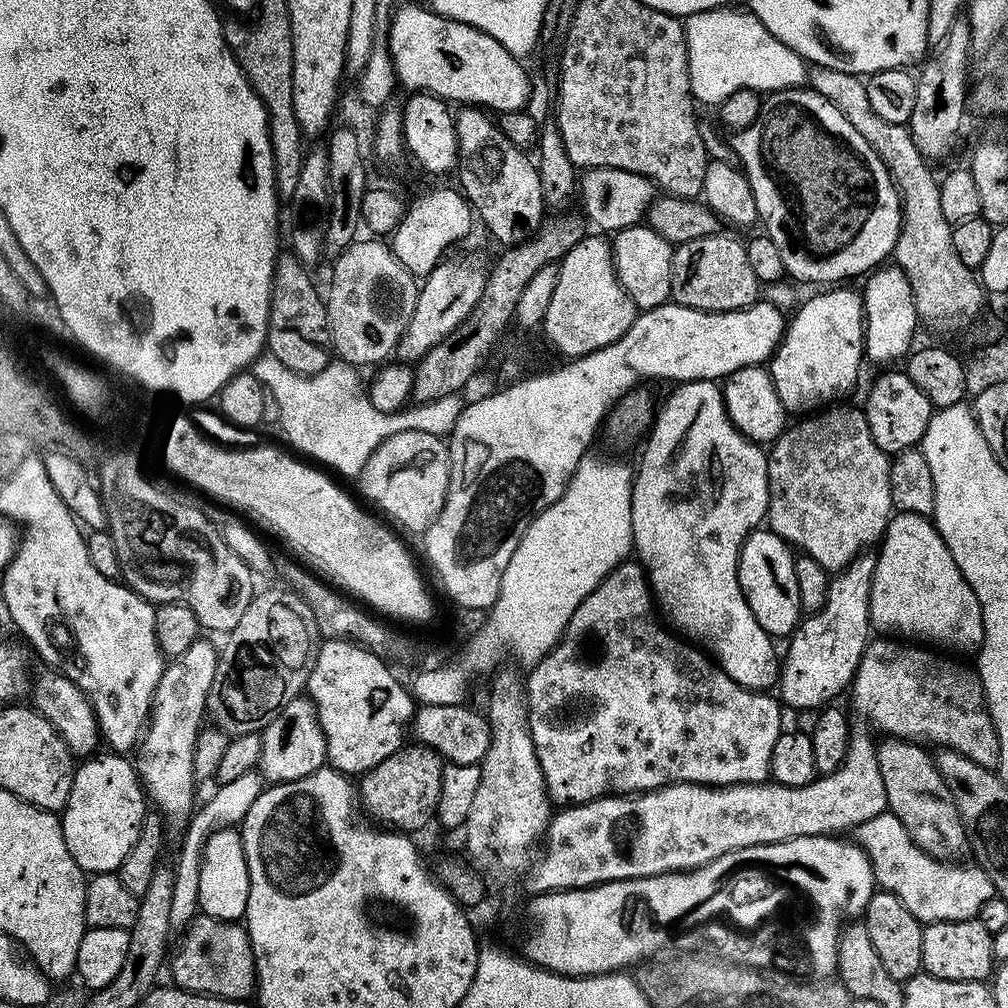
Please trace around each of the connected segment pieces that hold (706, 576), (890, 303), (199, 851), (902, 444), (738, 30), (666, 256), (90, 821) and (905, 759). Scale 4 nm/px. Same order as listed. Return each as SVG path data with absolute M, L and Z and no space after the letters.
M690 380L677 383L673 388L676 389L655 413L644 453L640 456L640 469L637 467L634 472L634 556L648 577L648 586L659 611L664 611L672 619L671 627L711 653L721 672L725 672L731 680L744 688L751 688L753 692L763 692L777 683L778 652L776 656L773 637L758 626L742 594L738 582L738 562L744 539L757 531L768 515L768 457L757 441L747 440L732 425L719 383Z
M895 266L877 267L864 282L862 299L864 301L864 350L867 359L873 360L876 364L884 364L880 366L891 365L888 364L891 360L903 361L913 347L912 335L916 332L916 324L918 325L910 282L903 270Z
M253 770L242 774L242 778L234 778L234 782L226 782L217 787L217 792L193 811L186 827L183 829L184 841L180 844L180 857L174 863L174 890L170 900L170 926L173 930L183 930L196 919L200 903L198 902L198 878L200 863L206 842L210 834L220 828L231 828L239 825L254 806L262 791L262 777L259 771Z
M892 370L881 371L884 373L873 382L868 397L862 401L862 407L876 445L883 452L895 454L917 447L923 441L934 409L930 398L926 398L926 394L922 394L922 390L910 382L907 371L888 371Z
M711 8L683 21L690 86L699 103L701 100L704 104L719 106L735 91L748 88L759 94L771 94L805 83L805 60L774 38L754 13L737 8Z
M639 223L633 228L624 228L611 237L612 265L616 271L618 282L626 290L626 294L635 302L637 309L653 308L669 303L672 295L670 278L672 277L673 245L666 238Z
M124 754L93 755L72 774L70 798L66 802L60 825L66 838L66 850L86 874L116 872L138 842L146 815L146 793L133 761Z
M895 738L881 741L876 757L882 770L882 782L886 786L887 811L893 812L898 822L906 826L910 838L914 838L925 854L937 858L959 857L956 855L966 848L970 837L942 774L938 774L933 753L916 742Z

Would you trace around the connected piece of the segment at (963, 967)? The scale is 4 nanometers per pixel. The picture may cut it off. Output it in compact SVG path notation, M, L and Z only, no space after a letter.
M983 919L963 920L962 922L934 922L924 925L922 934L922 968L927 975L942 978L946 982L987 981L997 967L994 958L993 929L983 924Z

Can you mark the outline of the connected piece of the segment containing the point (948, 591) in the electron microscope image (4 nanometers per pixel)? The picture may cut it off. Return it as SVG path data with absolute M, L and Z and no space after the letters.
M896 512L888 521L888 529L884 532L875 557L874 578L870 586L870 618L877 633L907 638L912 642L927 642L929 645L949 644L952 648L979 649L984 642L984 623L978 598L974 598L970 582L966 582L962 570L958 570L958 562L954 562L946 542L929 517Z

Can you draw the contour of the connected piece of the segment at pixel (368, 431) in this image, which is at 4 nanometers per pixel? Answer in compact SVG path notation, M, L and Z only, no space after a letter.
M264 352L250 371L277 405L278 422L292 450L352 478L359 477L370 454L394 434L422 432L441 438L451 435L466 403L463 395L456 393L428 403L415 403L399 412L377 410L364 393L363 385L360 386L359 369L339 358L329 361L327 367L313 376L302 376L284 366L272 353Z

